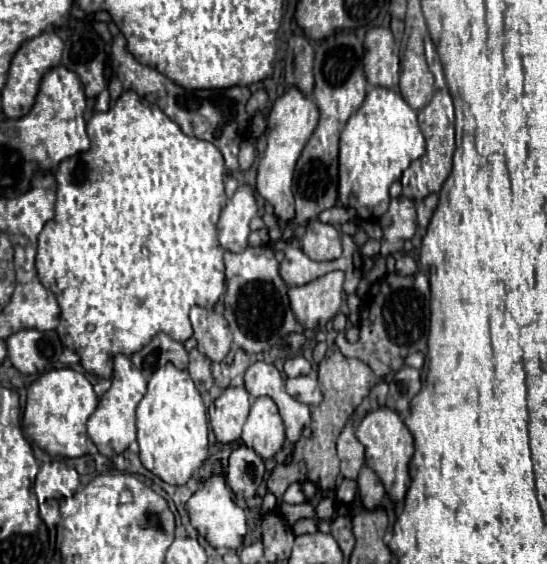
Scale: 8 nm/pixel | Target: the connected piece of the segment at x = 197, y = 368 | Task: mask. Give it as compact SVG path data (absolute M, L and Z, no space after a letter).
M199 350L189 352L189 374L193 382L197 384L199 392L209 392L213 386L213 376L211 376L211 360L203 356Z

